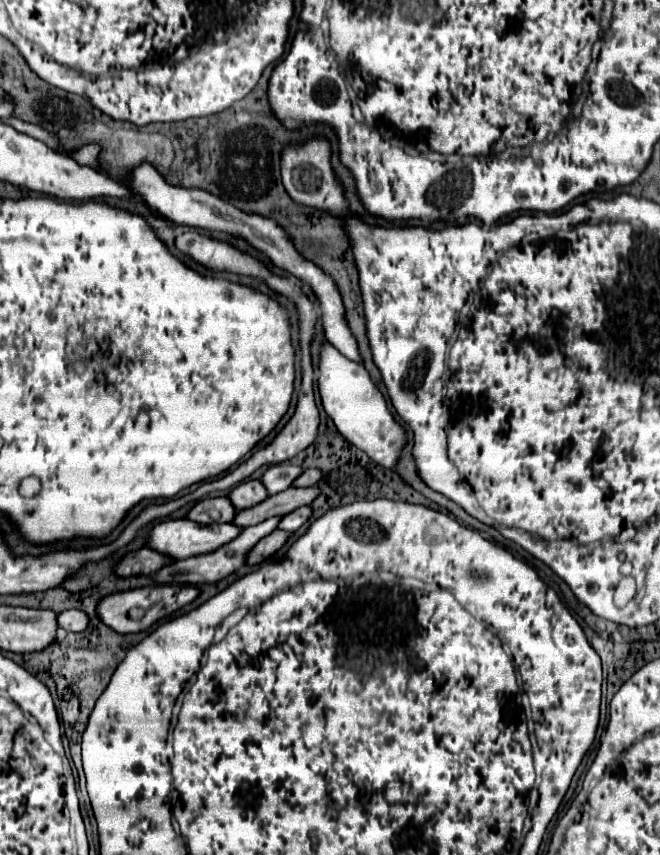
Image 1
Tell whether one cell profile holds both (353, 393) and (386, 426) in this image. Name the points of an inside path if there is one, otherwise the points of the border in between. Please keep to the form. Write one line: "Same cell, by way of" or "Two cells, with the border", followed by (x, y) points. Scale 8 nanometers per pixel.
Same cell, by way of (388, 423)

